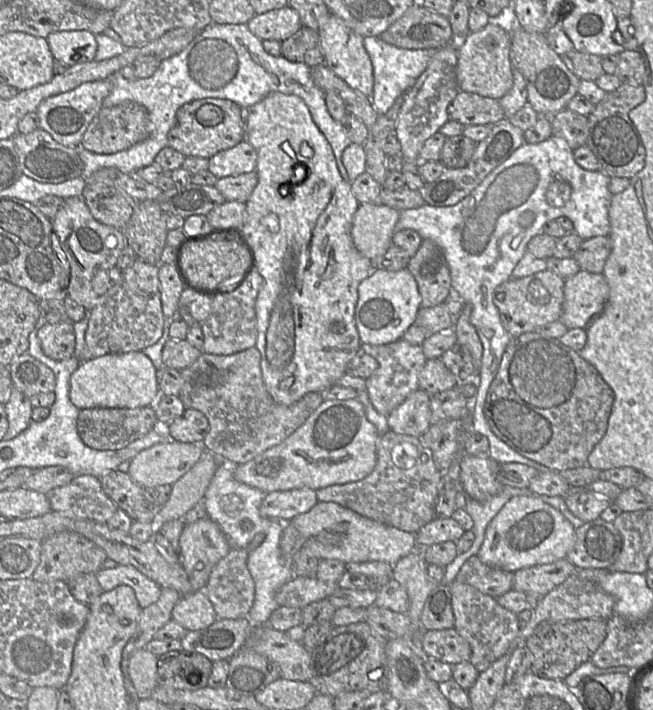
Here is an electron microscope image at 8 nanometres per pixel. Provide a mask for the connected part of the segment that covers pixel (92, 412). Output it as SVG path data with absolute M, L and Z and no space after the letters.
M151 406L138 408L86 408L77 418L77 432L82 441L100 451L118 450L152 430L157 421Z

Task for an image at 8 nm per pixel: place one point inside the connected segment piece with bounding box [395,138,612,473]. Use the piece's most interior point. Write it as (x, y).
(484, 237)

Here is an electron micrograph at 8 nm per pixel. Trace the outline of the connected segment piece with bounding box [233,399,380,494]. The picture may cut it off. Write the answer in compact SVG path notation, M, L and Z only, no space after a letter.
M324 400L287 439L252 460L238 464L233 475L238 482L257 488L266 494L301 488L317 490L334 484L356 482L368 476L375 468L376 443L379 435L376 427L366 418L365 407L359 400Z

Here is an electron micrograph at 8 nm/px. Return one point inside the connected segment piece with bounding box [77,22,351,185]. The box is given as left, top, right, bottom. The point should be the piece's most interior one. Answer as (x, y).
(226, 61)

